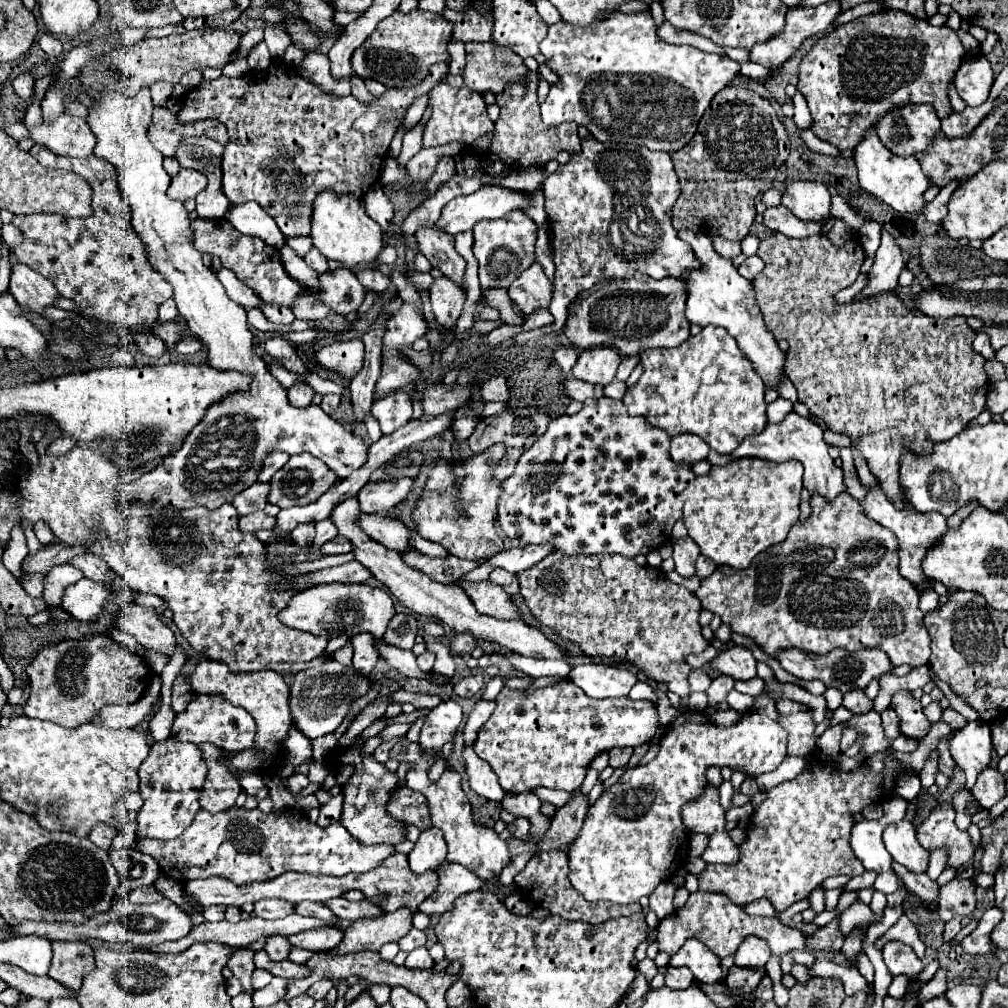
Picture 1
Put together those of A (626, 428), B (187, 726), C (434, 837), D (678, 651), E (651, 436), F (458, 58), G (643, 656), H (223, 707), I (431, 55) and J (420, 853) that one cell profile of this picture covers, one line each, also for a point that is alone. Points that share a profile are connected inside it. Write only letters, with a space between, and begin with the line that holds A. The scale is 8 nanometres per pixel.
A E
B H
C J
D G
F
I

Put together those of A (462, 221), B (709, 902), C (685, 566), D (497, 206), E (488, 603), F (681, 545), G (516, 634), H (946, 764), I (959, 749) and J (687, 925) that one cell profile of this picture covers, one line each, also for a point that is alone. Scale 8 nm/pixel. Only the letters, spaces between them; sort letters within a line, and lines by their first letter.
A D
B J
C F
E
G
H
I

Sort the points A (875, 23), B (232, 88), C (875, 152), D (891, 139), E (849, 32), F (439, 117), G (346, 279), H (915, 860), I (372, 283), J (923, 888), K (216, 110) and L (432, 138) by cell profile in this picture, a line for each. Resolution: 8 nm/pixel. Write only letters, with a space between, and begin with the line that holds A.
A E
B K
C
D
F L
G
H
I
J

